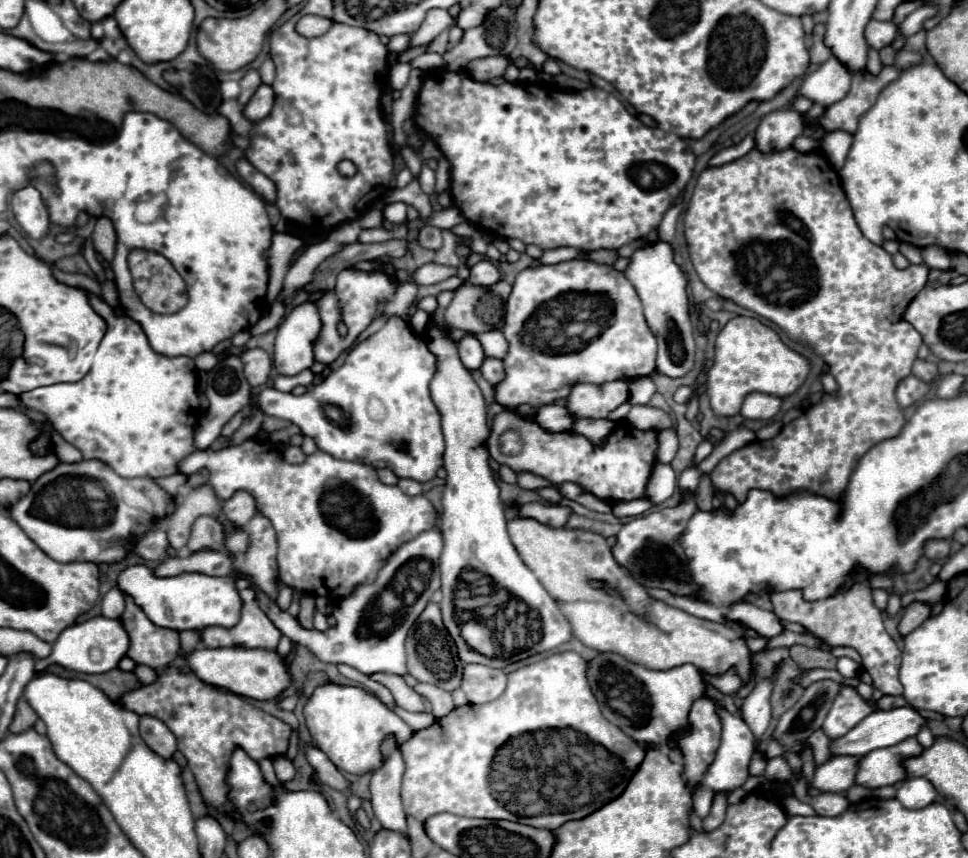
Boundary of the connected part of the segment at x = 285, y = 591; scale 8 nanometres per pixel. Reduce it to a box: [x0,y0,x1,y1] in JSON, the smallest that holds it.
[277,585,295,609]

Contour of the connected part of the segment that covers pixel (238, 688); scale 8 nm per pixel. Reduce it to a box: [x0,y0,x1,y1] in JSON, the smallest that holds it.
[185,647,291,699]

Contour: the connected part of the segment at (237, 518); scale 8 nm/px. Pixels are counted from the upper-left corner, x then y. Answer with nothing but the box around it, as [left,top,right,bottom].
[223,491,255,529]

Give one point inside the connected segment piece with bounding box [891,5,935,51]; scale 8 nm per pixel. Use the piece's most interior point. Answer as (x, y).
(912, 24)

